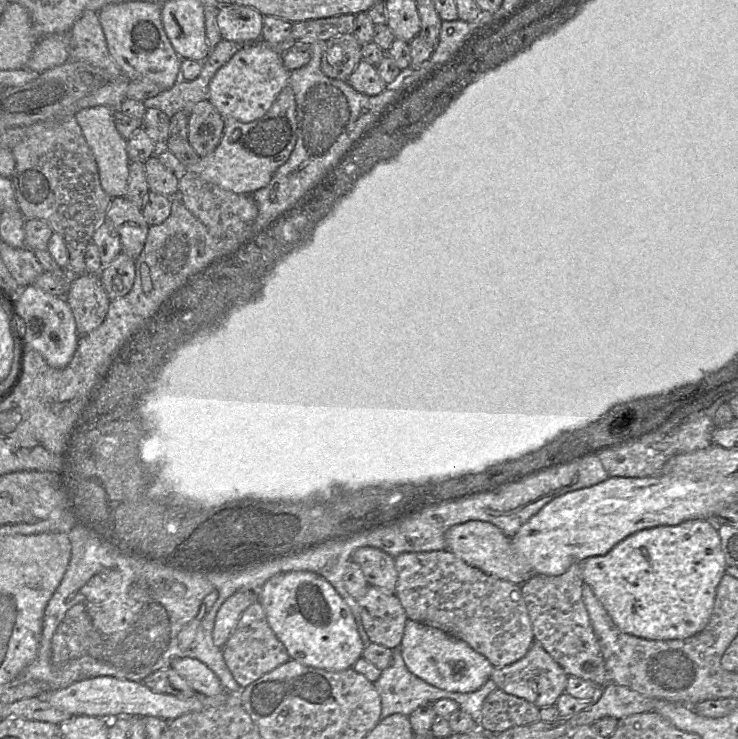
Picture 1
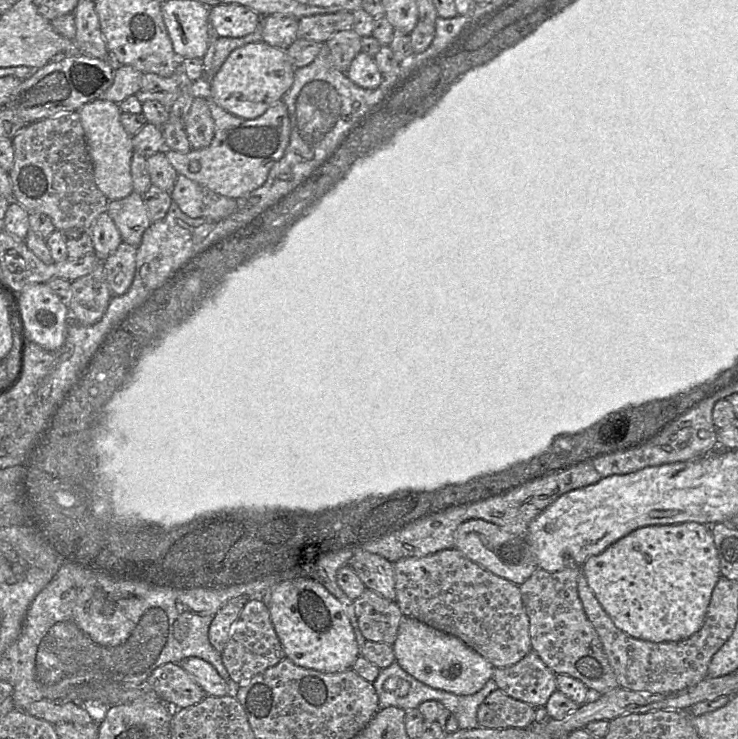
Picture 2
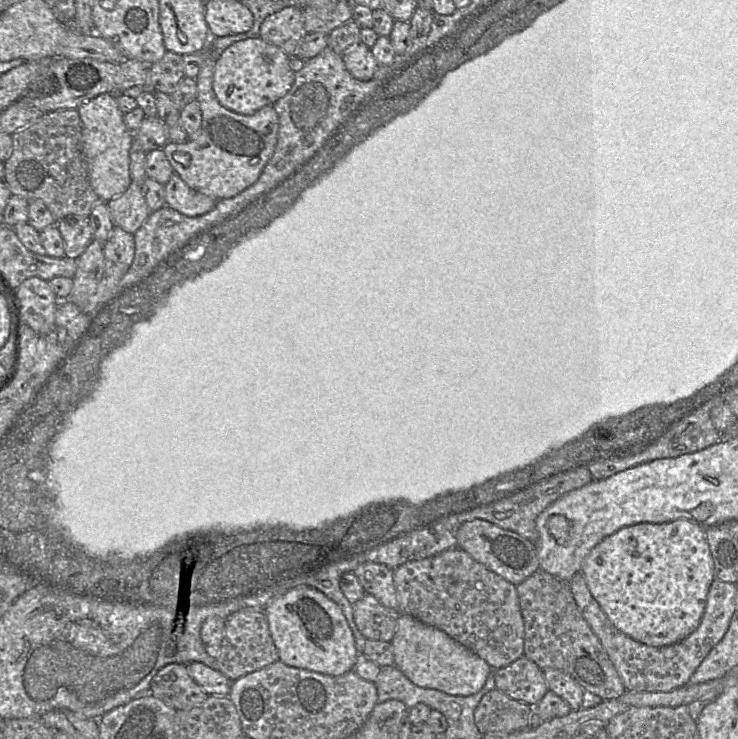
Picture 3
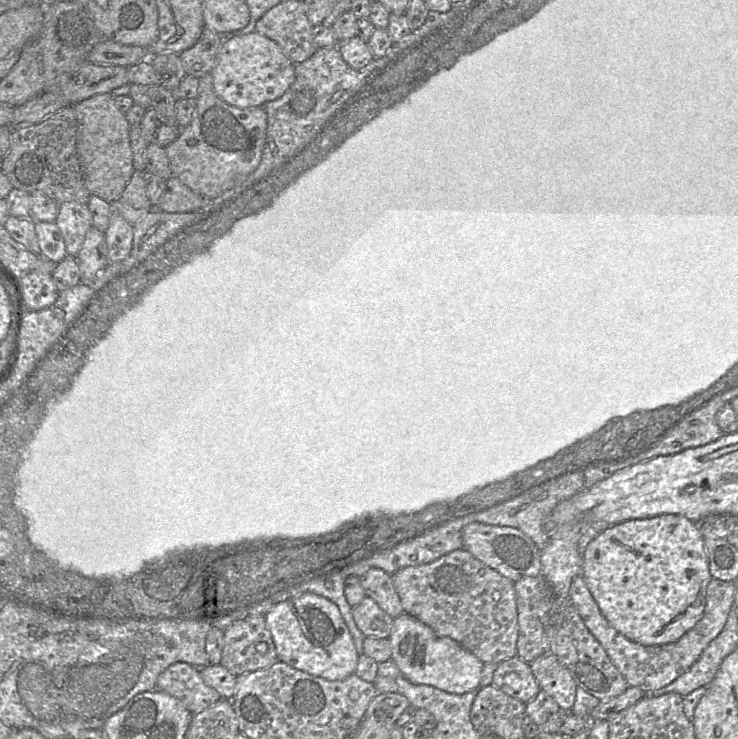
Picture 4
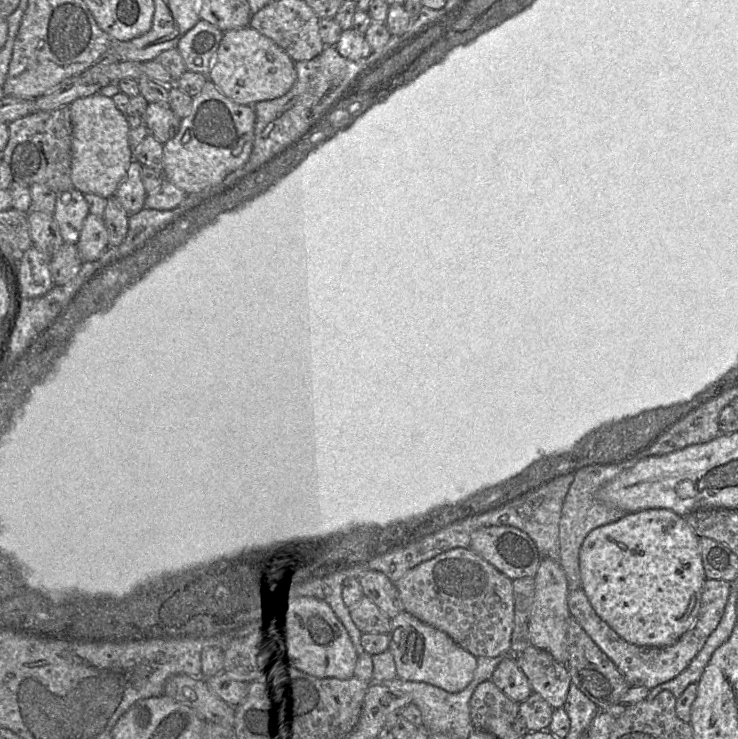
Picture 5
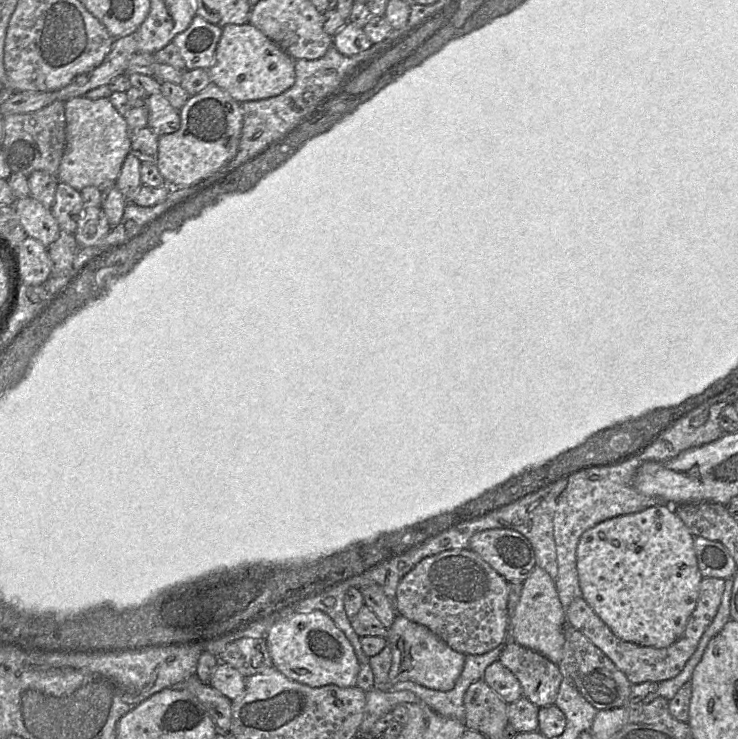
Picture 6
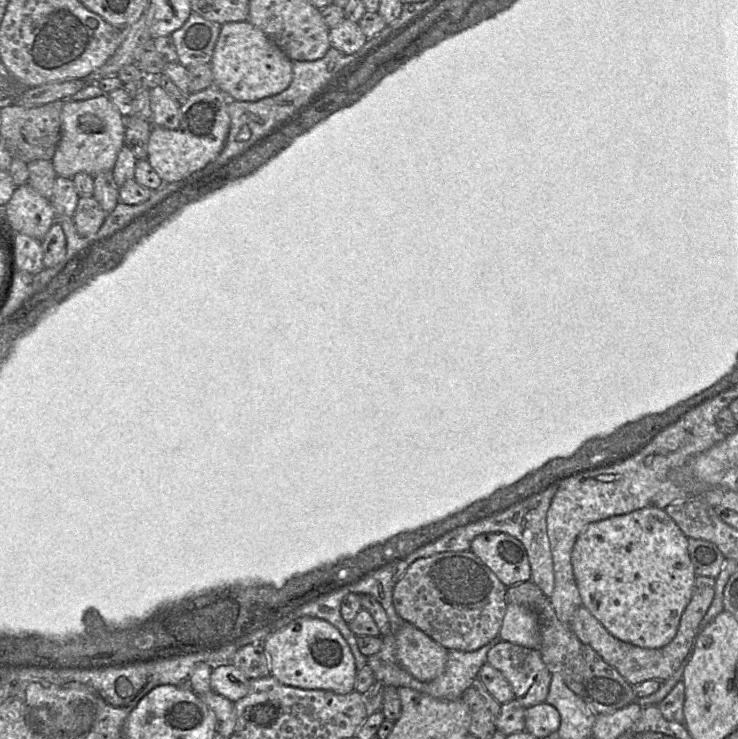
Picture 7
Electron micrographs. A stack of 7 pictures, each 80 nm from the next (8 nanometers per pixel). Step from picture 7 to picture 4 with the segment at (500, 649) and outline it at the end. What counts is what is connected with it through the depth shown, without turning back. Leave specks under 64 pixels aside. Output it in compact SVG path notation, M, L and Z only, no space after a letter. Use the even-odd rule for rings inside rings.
M543 655L529 663L540 690L552 697L561 710L570 711L577 684L570 671L553 655Z

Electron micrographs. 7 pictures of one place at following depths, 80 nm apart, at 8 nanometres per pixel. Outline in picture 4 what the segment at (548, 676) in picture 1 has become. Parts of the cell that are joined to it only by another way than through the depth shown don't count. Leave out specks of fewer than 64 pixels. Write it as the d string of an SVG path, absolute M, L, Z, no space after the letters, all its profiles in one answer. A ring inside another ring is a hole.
M517 656L498 664L492 685L525 704L533 700L541 691L529 663Z

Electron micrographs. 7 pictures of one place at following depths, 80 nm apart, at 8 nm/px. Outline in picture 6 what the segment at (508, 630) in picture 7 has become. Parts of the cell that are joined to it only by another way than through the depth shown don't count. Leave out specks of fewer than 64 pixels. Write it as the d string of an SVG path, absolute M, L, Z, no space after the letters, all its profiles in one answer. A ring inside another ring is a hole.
M535 566L522 583L520 600L509 616L509 635L514 643L540 653L558 666L563 657L566 626L566 609L559 600L555 581Z

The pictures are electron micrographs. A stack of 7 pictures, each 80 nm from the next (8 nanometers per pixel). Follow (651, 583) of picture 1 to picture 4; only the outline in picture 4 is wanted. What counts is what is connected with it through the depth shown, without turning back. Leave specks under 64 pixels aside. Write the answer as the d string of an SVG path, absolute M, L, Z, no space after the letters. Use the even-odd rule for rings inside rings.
M674 514L628 520L602 531L584 550L581 575L608 623L644 646L671 644L691 630L704 613L706 589L712 579L698 524Z

